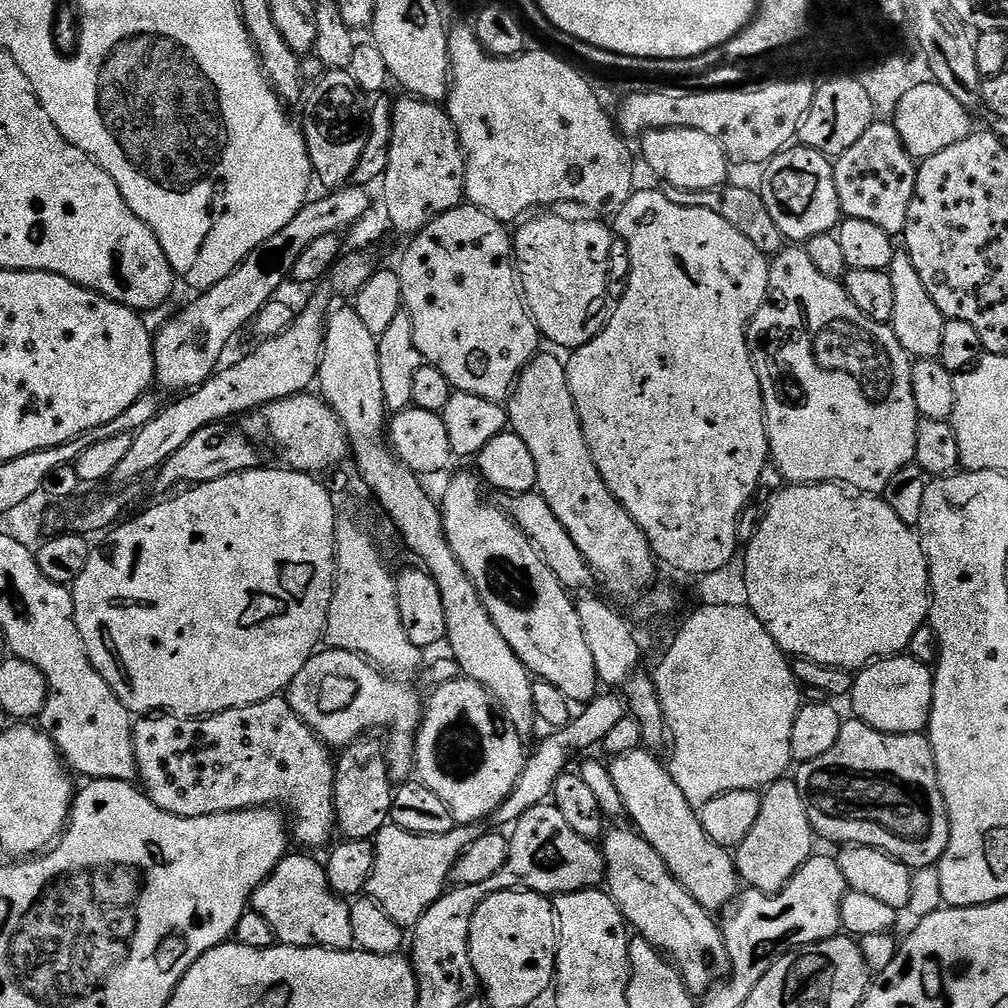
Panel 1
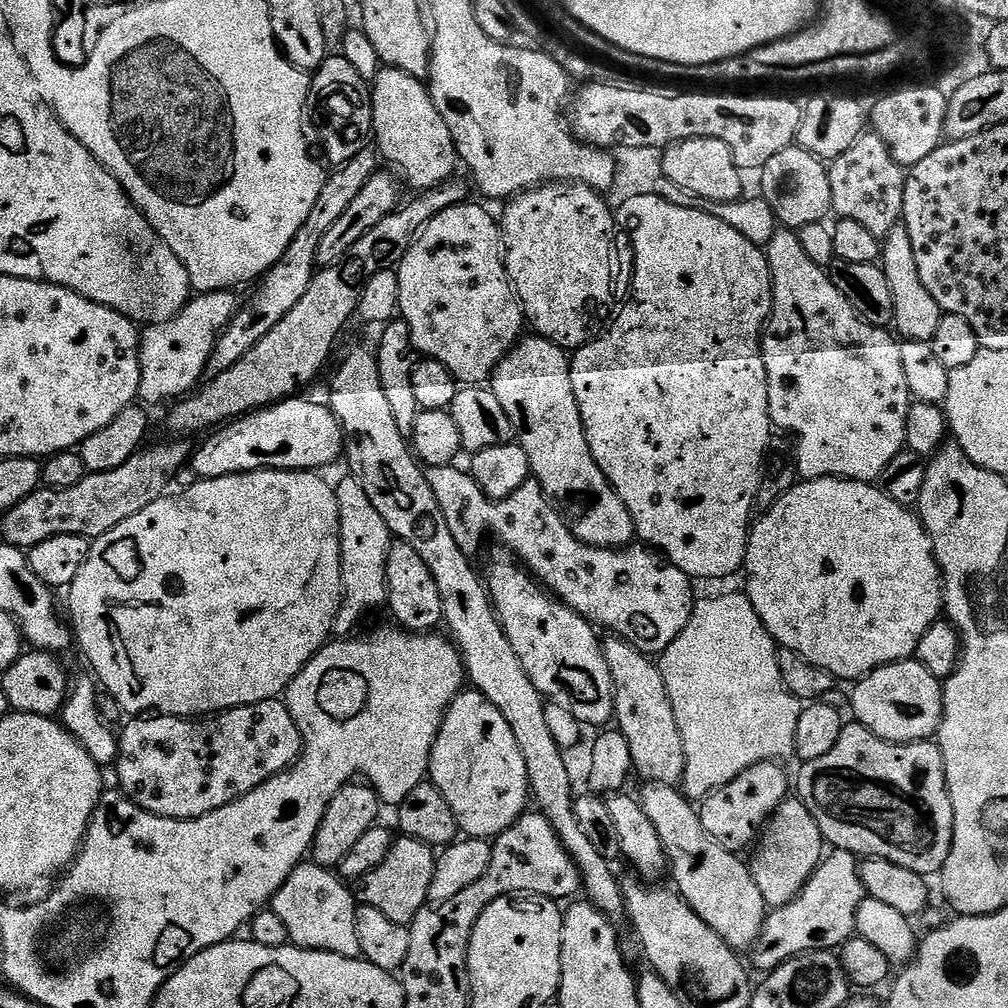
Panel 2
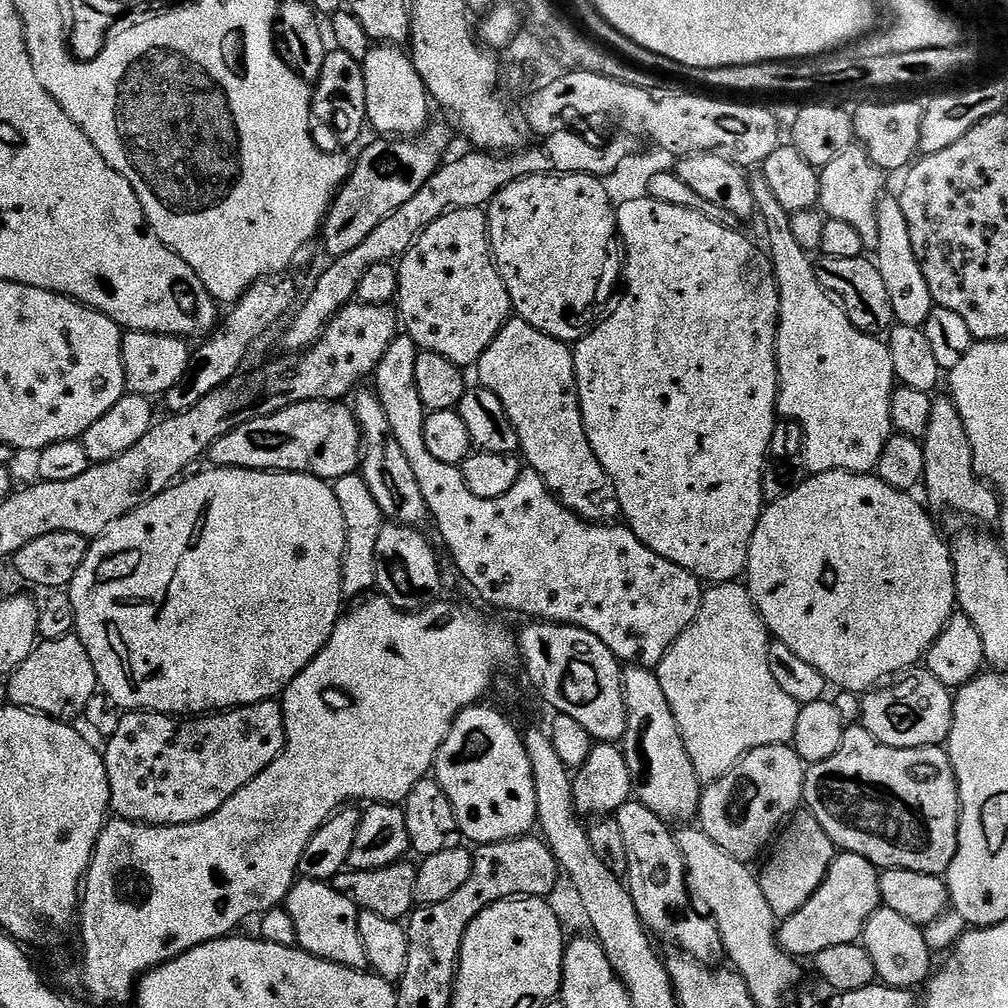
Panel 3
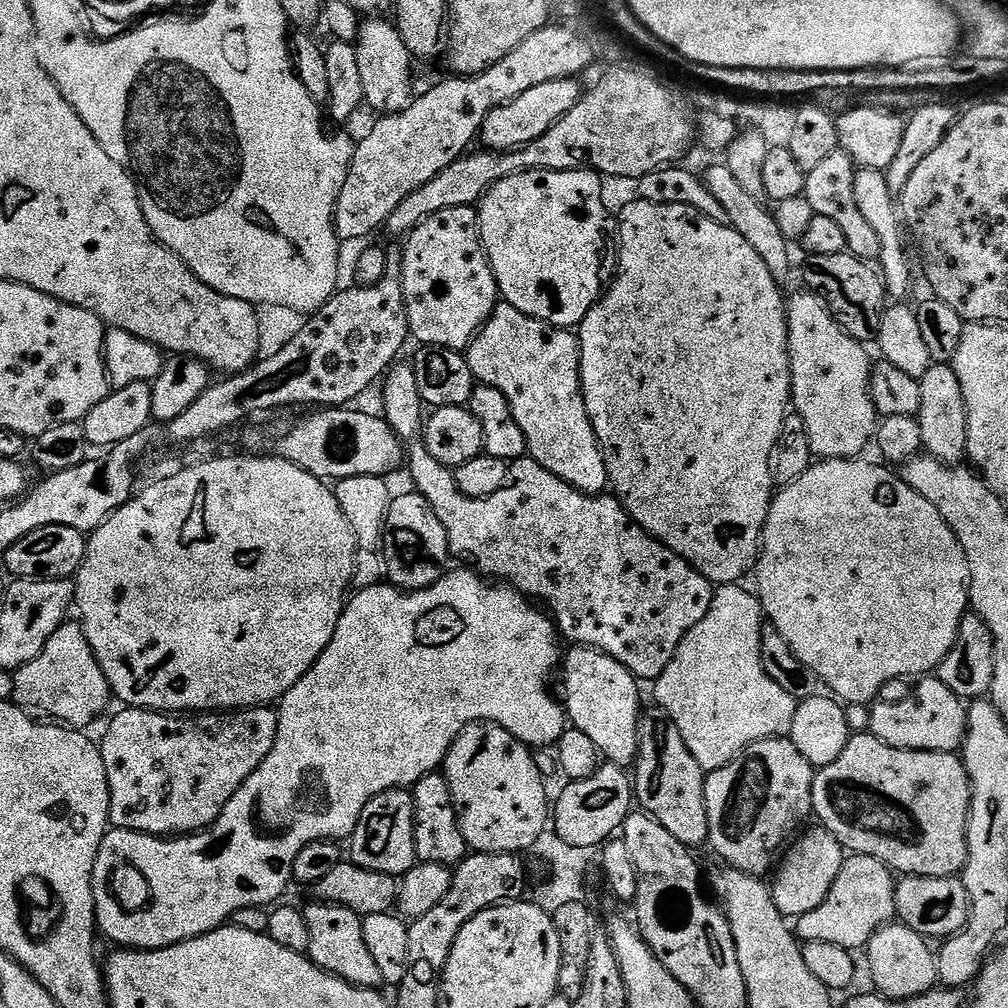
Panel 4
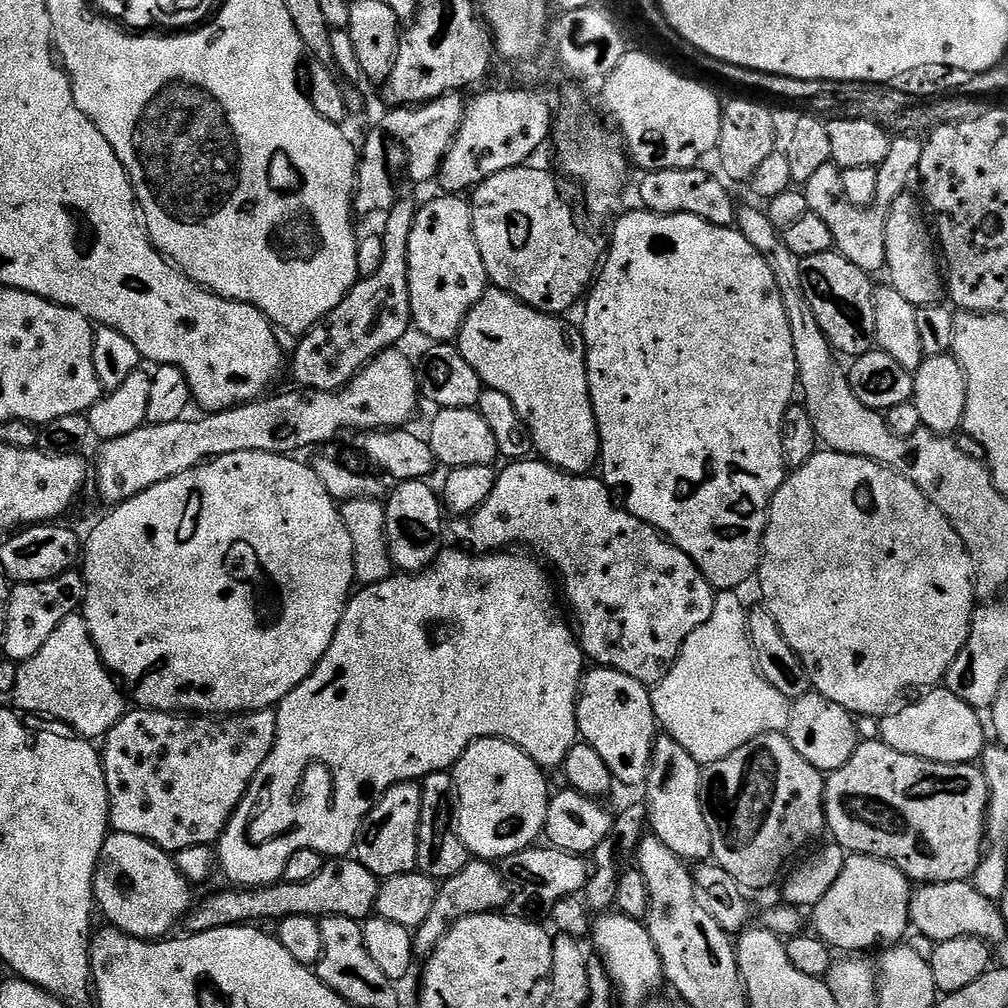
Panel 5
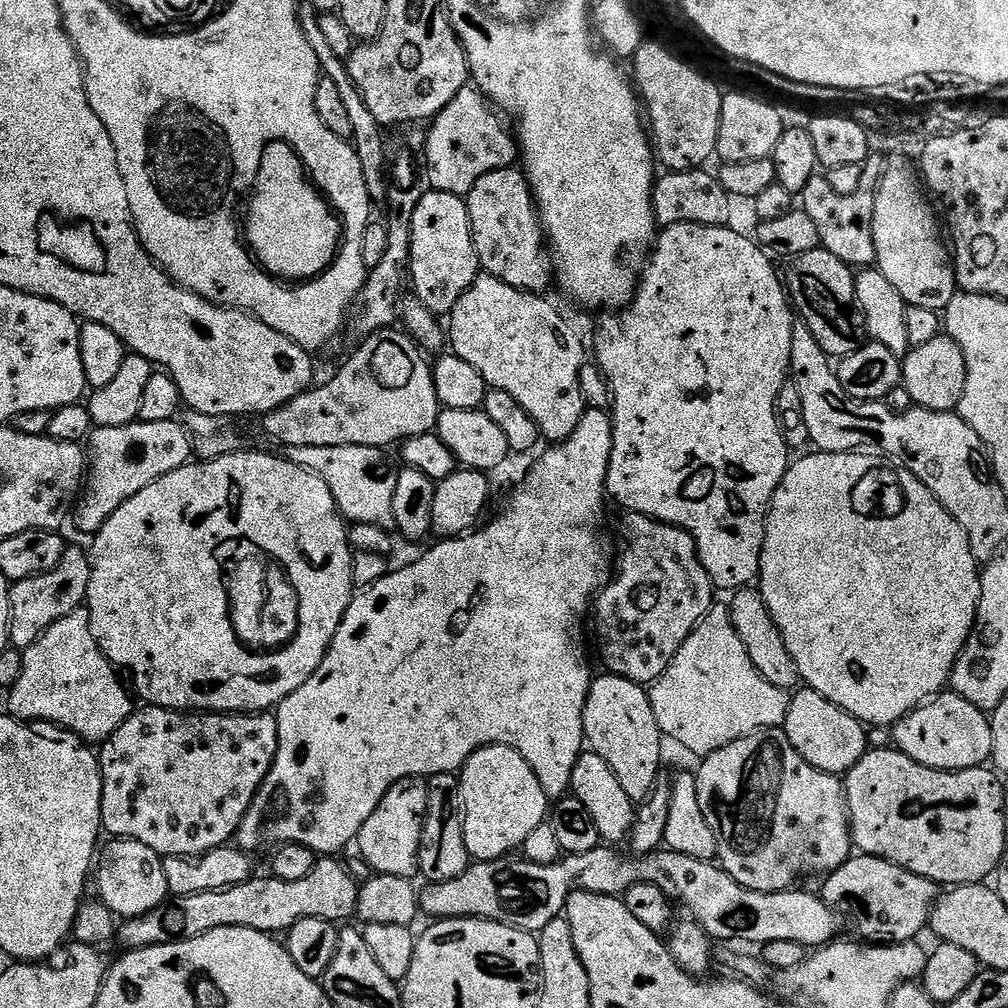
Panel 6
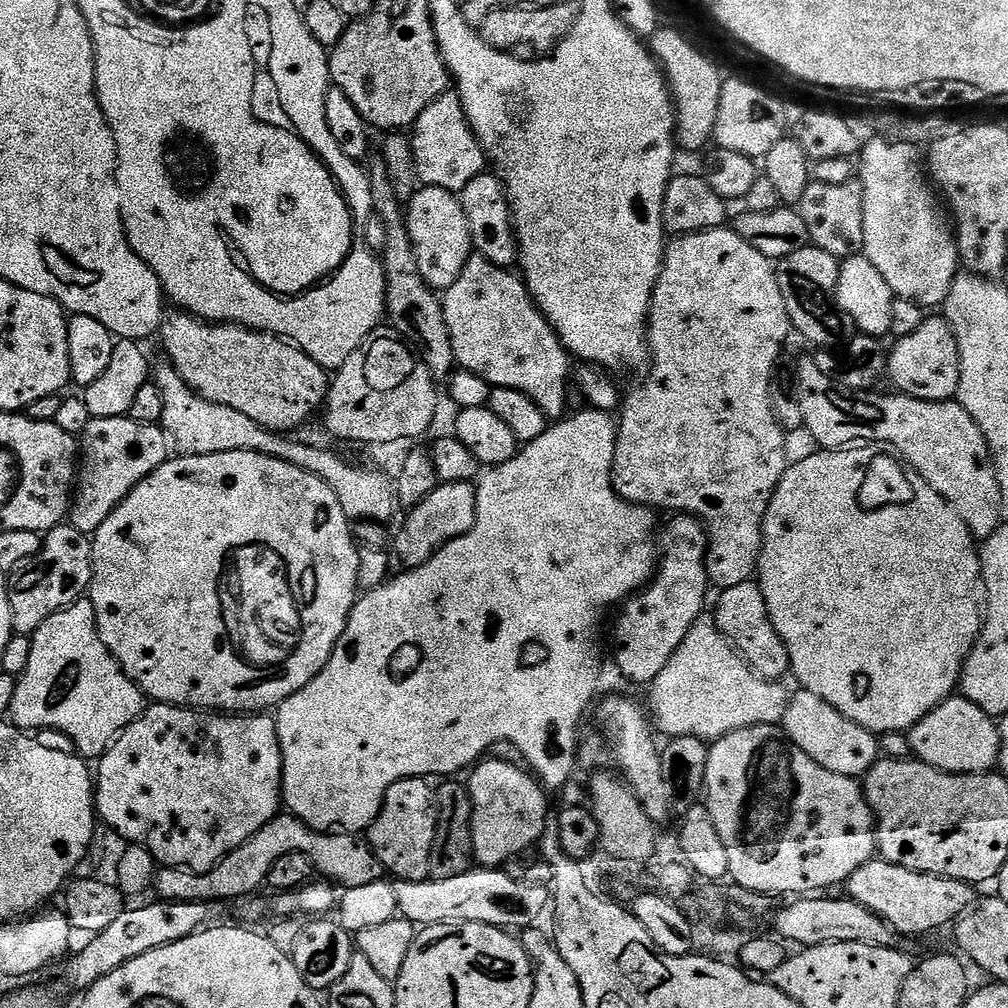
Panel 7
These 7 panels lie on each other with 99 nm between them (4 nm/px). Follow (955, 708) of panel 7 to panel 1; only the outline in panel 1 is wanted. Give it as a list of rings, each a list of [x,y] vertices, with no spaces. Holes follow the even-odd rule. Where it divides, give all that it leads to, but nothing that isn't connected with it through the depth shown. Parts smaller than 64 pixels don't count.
[[[910,654],[873,660],[867,668],[855,673],[850,701],[851,715],[879,732],[918,732],[928,727],[932,713],[933,669]]]

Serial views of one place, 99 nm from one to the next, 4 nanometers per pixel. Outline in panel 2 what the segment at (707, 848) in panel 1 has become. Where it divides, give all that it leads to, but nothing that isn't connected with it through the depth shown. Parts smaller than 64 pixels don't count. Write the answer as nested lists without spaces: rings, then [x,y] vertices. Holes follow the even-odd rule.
[[[655,782],[645,783],[643,787],[638,799],[662,840],[675,891],[691,906],[694,914],[722,938],[722,942],[737,950],[755,944],[764,928],[766,905],[762,890],[758,890],[758,882],[752,877],[751,867],[745,861],[743,864],[737,853],[716,844],[714,838],[706,834],[699,811],[679,787]]]

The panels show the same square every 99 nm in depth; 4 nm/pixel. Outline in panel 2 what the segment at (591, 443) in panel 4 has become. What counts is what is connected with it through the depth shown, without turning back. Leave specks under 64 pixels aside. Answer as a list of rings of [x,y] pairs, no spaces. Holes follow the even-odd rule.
[[[528,334],[517,340],[502,358],[492,373],[490,387],[502,410],[506,410],[506,418],[510,418],[515,443],[520,444],[522,450],[526,450],[526,458],[530,458],[532,476],[542,486],[548,503],[564,519],[564,525],[583,544],[595,548],[626,548],[633,543],[636,527],[630,518],[630,510],[626,510],[622,498],[618,498],[606,474],[602,474],[598,462],[594,462],[594,454],[590,454],[578,402],[574,398],[574,386],[570,382],[571,369],[572,362],[565,349],[546,338]]]

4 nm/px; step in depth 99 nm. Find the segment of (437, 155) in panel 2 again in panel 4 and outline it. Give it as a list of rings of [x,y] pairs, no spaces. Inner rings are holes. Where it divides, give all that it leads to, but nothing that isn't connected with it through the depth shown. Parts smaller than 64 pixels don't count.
[[[368,18],[360,25],[360,33],[355,42],[355,50],[358,54],[358,70],[362,77],[362,94],[364,103],[370,109],[380,112],[376,114],[391,114],[393,112],[405,112],[414,99],[412,92],[412,63],[414,57],[408,51],[406,42],[402,42],[402,34],[397,30],[395,23],[391,19]]]

